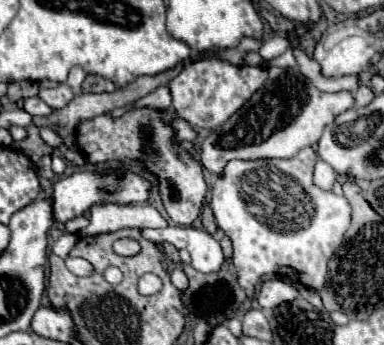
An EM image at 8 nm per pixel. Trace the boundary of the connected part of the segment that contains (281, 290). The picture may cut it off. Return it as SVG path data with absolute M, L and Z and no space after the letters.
M268 279L268 281L262 283L260 293L258 293L256 299L258 299L262 309L274 309L280 303L292 301L296 297L298 297L298 291L292 285L280 281L280 279Z

